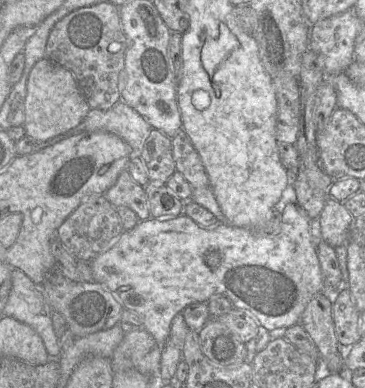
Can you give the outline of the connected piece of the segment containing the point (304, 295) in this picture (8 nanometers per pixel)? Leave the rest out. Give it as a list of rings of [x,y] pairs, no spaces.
[[[286,203],[282,207],[275,206],[274,208],[277,208],[282,213],[281,231],[277,235],[269,235],[264,230],[250,230],[235,227],[228,223],[219,223],[212,229],[205,229],[184,214],[174,218],[157,219],[151,217],[148,220],[140,221],[133,229],[123,231],[111,247],[89,262],[94,281],[105,286],[121,303],[124,309],[137,313],[142,319],[142,327],[163,347],[169,338],[172,320],[178,313],[182,313],[190,304],[196,302],[207,303],[211,298],[219,295],[226,296],[235,308],[249,312],[257,320],[261,328],[264,328],[266,331],[287,329],[300,323],[302,313],[309,301],[315,295],[324,291],[324,281],[317,255],[317,248],[313,243],[311,234],[312,220],[297,203]]]

